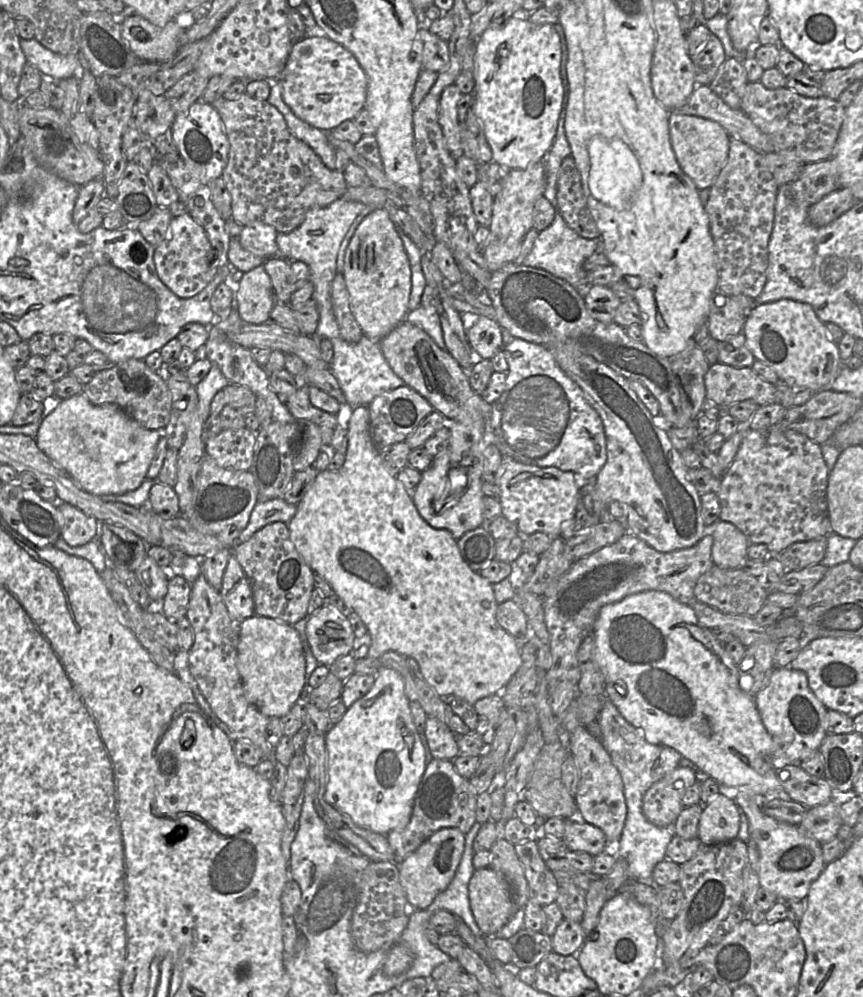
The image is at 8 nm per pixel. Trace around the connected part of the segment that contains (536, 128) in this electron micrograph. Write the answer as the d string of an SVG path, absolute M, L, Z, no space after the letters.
M511 17L498 27L486 29L478 39L474 54L473 110L482 122L492 161L501 167L527 169L546 159L562 110L564 87L560 76L561 54L560 37L553 24L535 24Z

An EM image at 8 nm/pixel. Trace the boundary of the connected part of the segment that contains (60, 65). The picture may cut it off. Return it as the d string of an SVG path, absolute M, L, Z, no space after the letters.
M21 38L20 46L27 62L38 68L43 74L55 79L75 77L78 81L84 74L85 70L77 55L53 52L35 38Z

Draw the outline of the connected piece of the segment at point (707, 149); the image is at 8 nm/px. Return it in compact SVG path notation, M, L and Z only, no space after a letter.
M669 112L668 126L672 149L680 168L698 190L710 189L728 160L730 135L713 120L676 112Z

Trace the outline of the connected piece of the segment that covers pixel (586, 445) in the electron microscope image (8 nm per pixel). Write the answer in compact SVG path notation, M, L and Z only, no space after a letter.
M514 338L512 342L504 346L503 352L508 363L506 386L501 396L491 404L489 442L493 443L502 455L509 456L522 464L539 467L556 467L562 471L572 471L580 481L590 480L595 477L606 462L604 426L598 413L585 399L582 389L562 371L551 349L520 338Z

